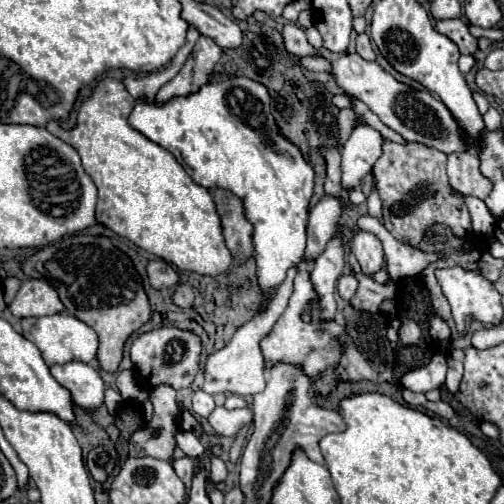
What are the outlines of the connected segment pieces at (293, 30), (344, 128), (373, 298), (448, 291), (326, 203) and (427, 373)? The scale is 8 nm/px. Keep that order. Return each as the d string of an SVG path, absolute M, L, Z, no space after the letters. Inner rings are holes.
M285 25L283 27L283 39L285 39L285 47L291 55L295 55L297 59L303 57L321 57L321 53L307 41L305 31L299 25Z
M343 109L339 113L339 129L341 129L341 141L339 143L345 143L347 141L353 125L355 125L355 113L349 111L349 109Z
M355 275L359 279L359 289L357 295L351 299L351 305L355 309L361 311L369 311L375 313L377 307L387 301L387 299L395 299L397 295L397 285L389 283L389 285L379 285L373 279L369 279L367 275Z
M461 267L439 269L439 285L443 287L443 295L447 297L447 301L451 305L451 311L453 311L453 317L459 328L459 333L464 331L465 319L468 316L481 321L481 323L499 323L501 321L501 317L503 317L501 295L495 291L495 287L487 279L483 279L481 273L463 271Z
M323 197L311 209L309 225L307 225L307 259L319 257L327 241L335 235L341 211L343 209L339 201L335 201L335 197Z
M437 353L427 365L405 373L401 377L401 383L405 389L411 389L415 393L427 393L431 389L439 389L445 383L445 375L447 375L445 355Z

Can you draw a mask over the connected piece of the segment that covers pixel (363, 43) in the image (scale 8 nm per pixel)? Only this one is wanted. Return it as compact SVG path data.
M359 33L357 35L357 53L363 57L363 59L375 59L375 53L371 49L371 39L367 33Z

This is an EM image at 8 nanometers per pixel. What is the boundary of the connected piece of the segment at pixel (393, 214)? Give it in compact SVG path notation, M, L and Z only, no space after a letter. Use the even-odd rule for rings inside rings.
M385 141L383 155L373 167L377 193L383 201L383 225L397 239L417 247L427 229L433 225L445 225L457 237L471 233L471 215L463 195L453 193L453 187L445 173L447 155L437 149L415 145L415 143L393 143Z

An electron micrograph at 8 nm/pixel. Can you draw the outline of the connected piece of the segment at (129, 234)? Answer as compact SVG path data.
M105 77L81 103L73 129L63 129L59 121L49 121L45 127L75 147L85 173L97 185L97 223L179 269L201 275L227 273L233 259L225 247L209 191L193 183L169 151L129 127L127 117L133 101L119 79Z

